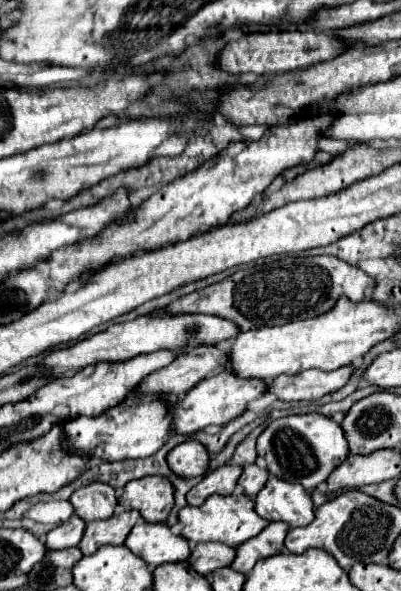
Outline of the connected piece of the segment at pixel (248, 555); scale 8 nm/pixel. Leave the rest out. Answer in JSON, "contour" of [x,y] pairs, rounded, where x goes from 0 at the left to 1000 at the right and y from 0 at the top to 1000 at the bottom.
{"contour":[[[668,885],[668,892],[658,892],[638,909],[589,926],[589,942],[574,959],[584,966],[599,966],[603,973],[618,973],[638,956],[638,949],[678,942],[708,929],[718,895],[723,892],[713,885]]]}

